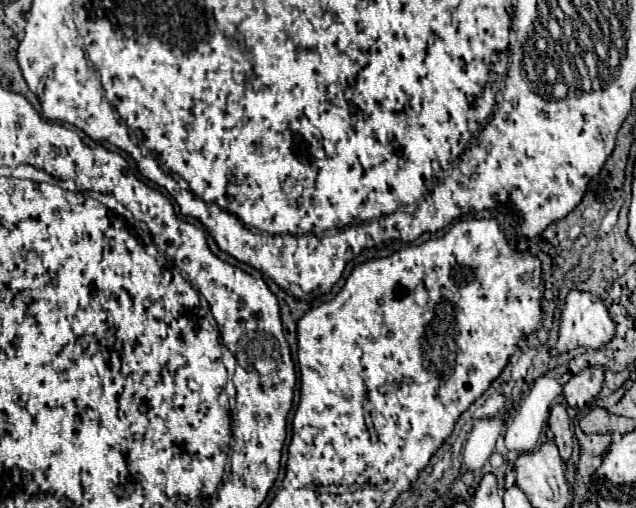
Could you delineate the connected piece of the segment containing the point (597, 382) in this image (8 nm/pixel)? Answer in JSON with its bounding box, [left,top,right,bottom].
[563,367,603,407]

